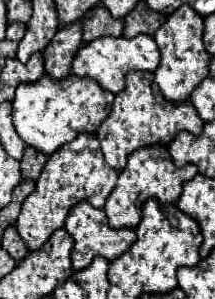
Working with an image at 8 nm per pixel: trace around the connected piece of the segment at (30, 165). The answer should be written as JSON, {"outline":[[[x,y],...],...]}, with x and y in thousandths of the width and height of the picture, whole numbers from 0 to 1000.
{"outline":[[[126,488],[116,522],[98,535],[98,589],[107,589],[107,602],[153,602],[163,609],[181,595],[181,582],[191,582],[209,542],[219,542],[209,515],[191,515],[181,502]]]}

